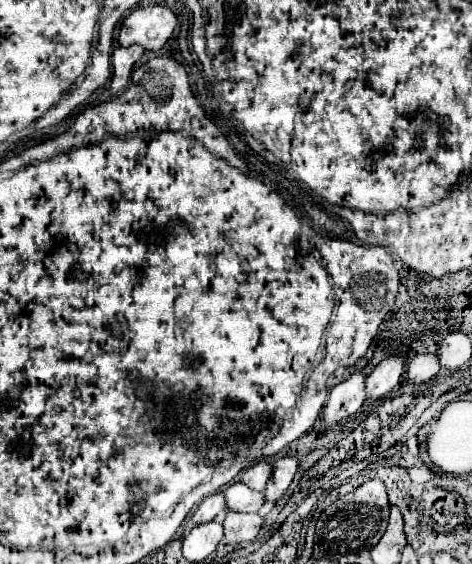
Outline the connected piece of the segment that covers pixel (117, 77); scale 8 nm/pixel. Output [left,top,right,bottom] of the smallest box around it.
[110,48,144,96]

